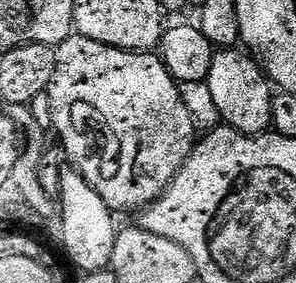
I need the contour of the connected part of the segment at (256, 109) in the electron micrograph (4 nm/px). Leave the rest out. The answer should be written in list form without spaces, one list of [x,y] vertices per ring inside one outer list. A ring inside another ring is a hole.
[[[237,48],[218,49],[211,60],[207,81],[211,88],[211,96],[215,99],[215,108],[220,121],[224,125],[230,126],[232,130],[237,130],[241,134],[254,136],[266,133],[272,127],[271,100],[274,91],[264,70],[248,53]]]

